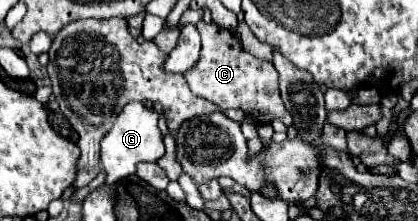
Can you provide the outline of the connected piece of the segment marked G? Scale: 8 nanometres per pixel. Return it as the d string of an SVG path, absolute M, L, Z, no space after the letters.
M128 103L120 111L114 127L102 139L100 161L108 173L106 183L116 183L116 181L136 173L138 163L158 161L164 155L164 143L162 143L162 131L158 127L158 119L160 119L160 115L142 103Z

